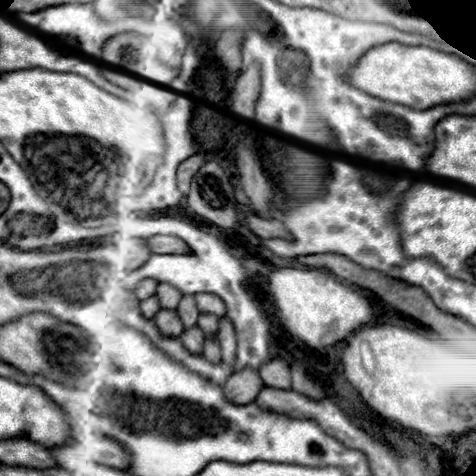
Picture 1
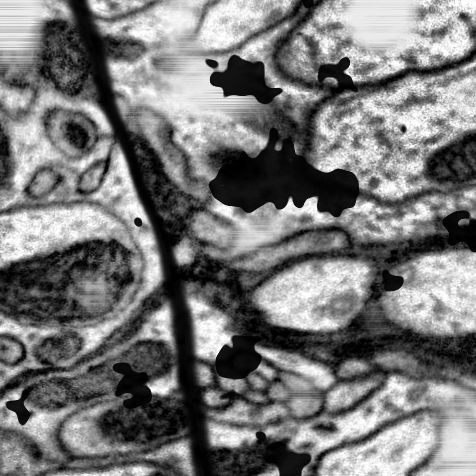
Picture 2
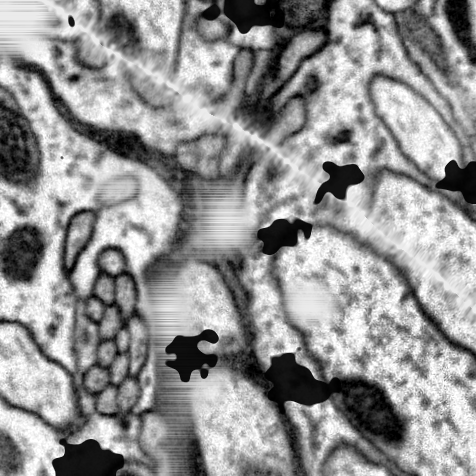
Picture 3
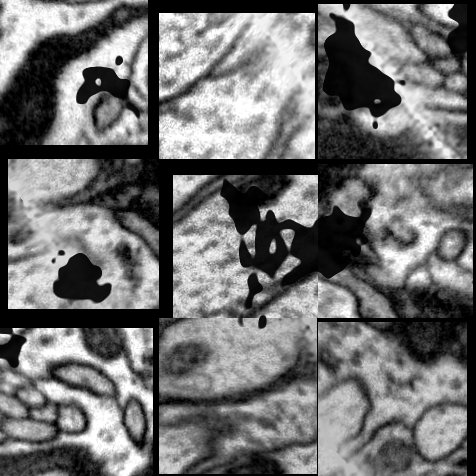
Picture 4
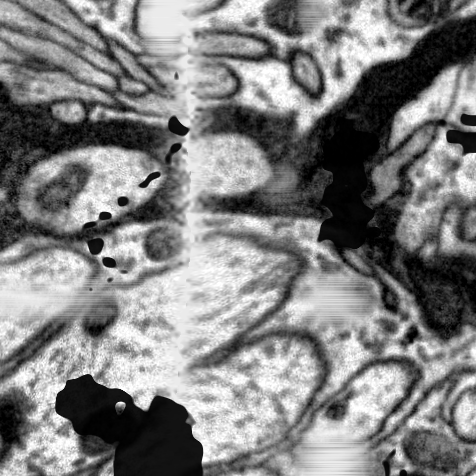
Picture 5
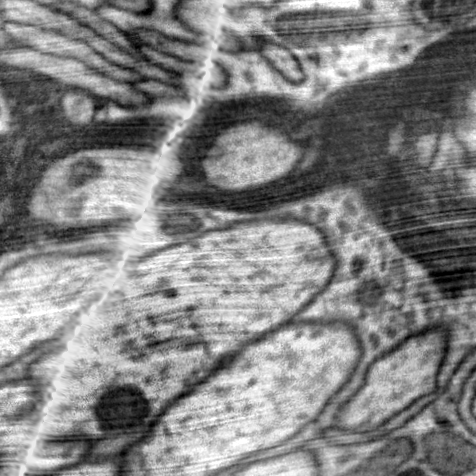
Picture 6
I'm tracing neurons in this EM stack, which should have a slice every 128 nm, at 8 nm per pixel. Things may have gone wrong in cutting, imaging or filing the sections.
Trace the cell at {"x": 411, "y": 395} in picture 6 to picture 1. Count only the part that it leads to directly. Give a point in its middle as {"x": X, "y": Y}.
{"x": 414, "y": 76}

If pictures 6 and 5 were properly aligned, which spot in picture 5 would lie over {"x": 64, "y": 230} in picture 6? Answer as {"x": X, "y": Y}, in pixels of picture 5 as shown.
{"x": 77, "y": 222}

